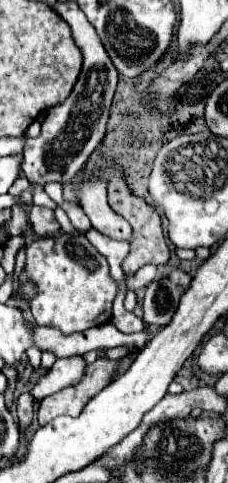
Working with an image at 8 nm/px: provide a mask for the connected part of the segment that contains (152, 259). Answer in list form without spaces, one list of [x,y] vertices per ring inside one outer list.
[[[110,165],[108,169],[108,175],[110,177],[110,185],[108,185],[108,203],[110,207],[120,213],[130,225],[132,225],[132,241],[130,241],[130,253],[128,257],[124,259],[122,263],[122,269],[126,275],[132,275],[136,273],[140,267],[152,263],[152,265],[164,265],[168,259],[170,259],[170,251],[166,247],[166,241],[164,241],[164,233],[162,233],[162,221],[160,221],[160,215],[156,213],[154,207],[150,207],[148,203],[144,203],[144,199],[136,197],[130,193],[128,185],[124,183],[124,177],[122,177],[122,171],[116,167],[116,165]]]

